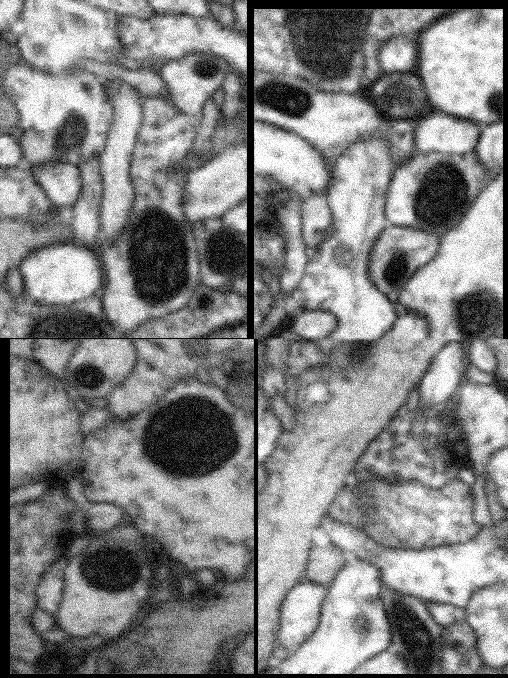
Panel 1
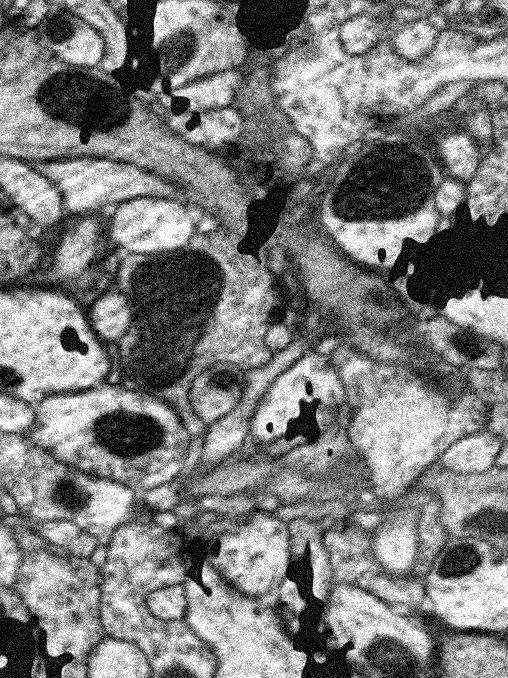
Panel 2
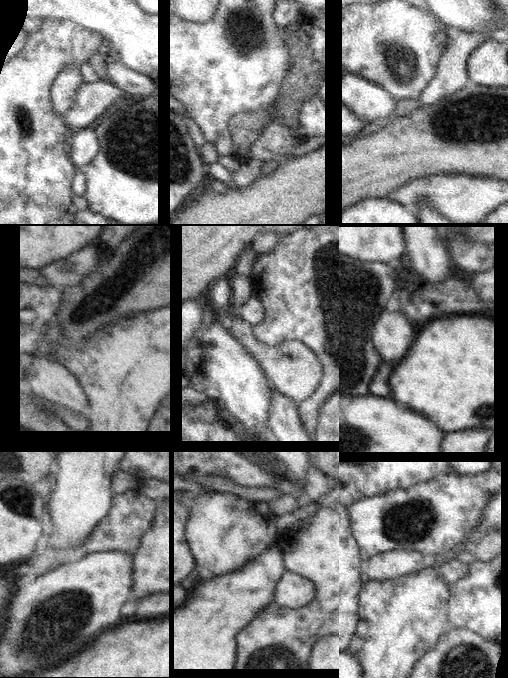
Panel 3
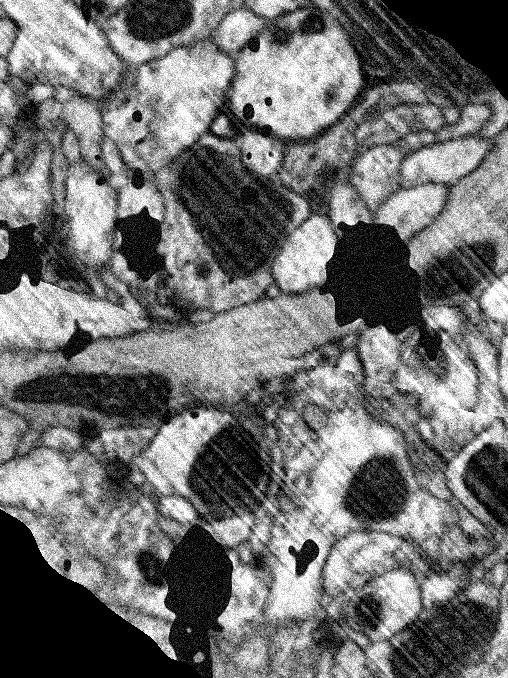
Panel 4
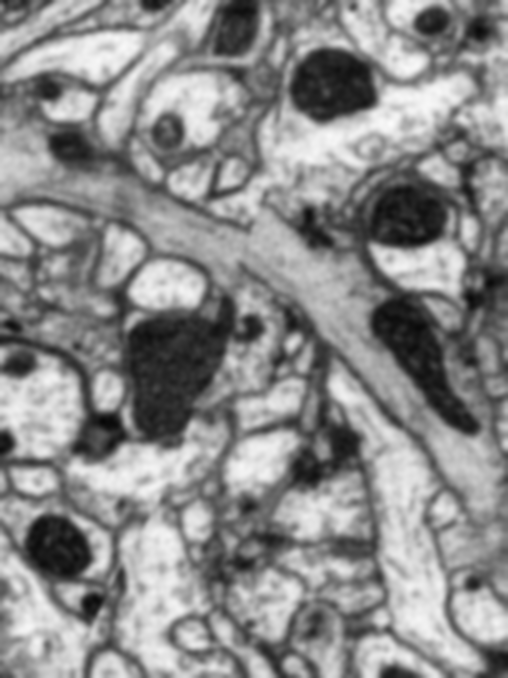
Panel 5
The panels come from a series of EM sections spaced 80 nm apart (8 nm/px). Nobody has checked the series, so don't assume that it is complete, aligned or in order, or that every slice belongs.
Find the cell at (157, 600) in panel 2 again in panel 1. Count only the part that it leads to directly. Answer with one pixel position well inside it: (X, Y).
(315, 325)

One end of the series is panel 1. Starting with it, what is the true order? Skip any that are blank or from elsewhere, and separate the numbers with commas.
1, 5, 4, 3, 2

